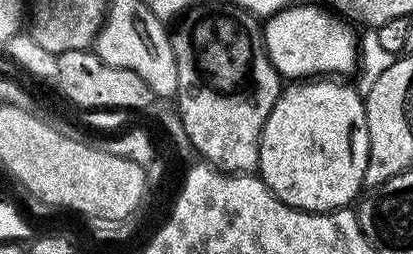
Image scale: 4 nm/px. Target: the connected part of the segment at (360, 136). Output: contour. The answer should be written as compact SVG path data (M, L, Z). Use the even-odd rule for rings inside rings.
M309 78L286 87L271 114L267 114L256 171L261 181L287 206L304 212L335 212L350 207L362 195L368 157L369 135L362 93L348 88L337 78Z

